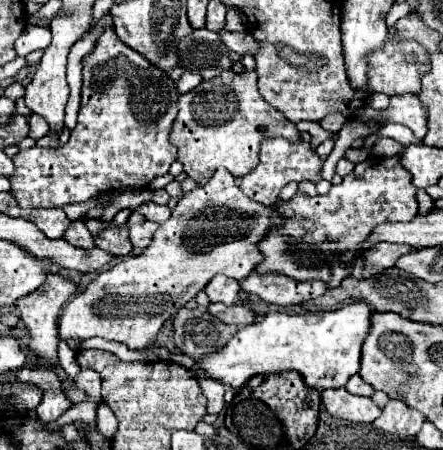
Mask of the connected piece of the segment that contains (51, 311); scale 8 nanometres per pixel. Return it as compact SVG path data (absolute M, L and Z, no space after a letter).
M51 274L41 288L37 288L31 296L20 298L16 302L22 323L29 331L29 350L39 356L43 362L57 366L59 364L59 354L57 354L57 344L59 344L59 336L57 336L57 316L59 310L63 308L63 304L77 292L75 282L61 278L59 274Z

